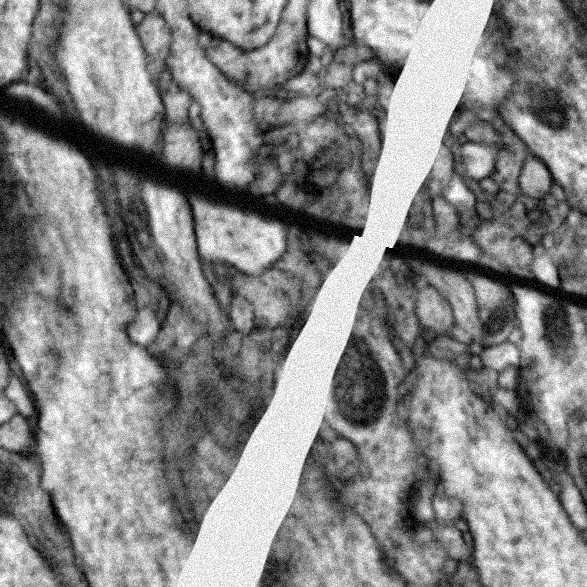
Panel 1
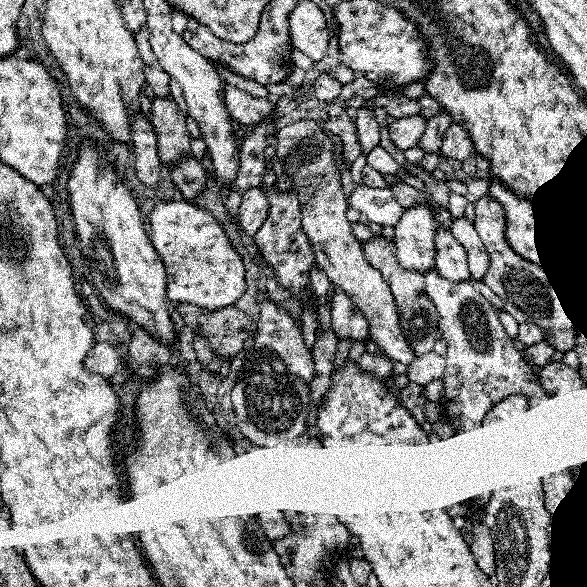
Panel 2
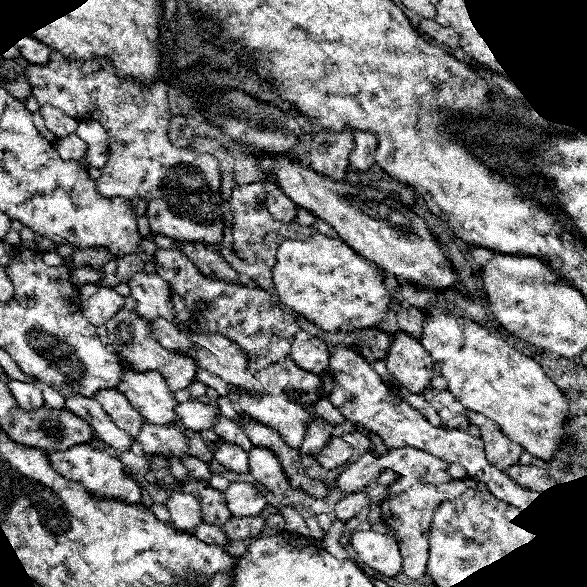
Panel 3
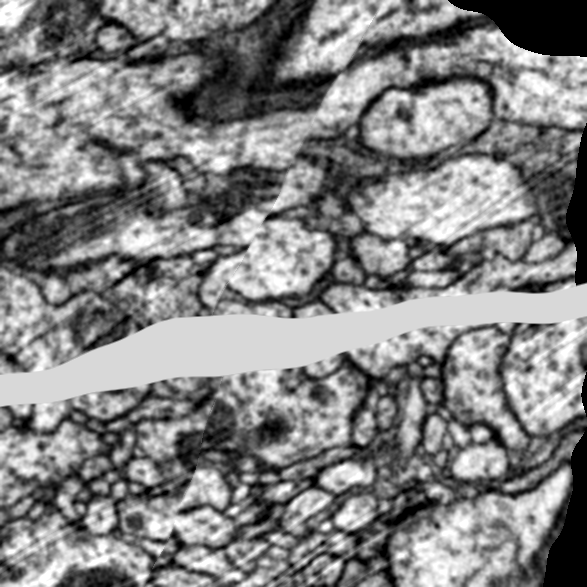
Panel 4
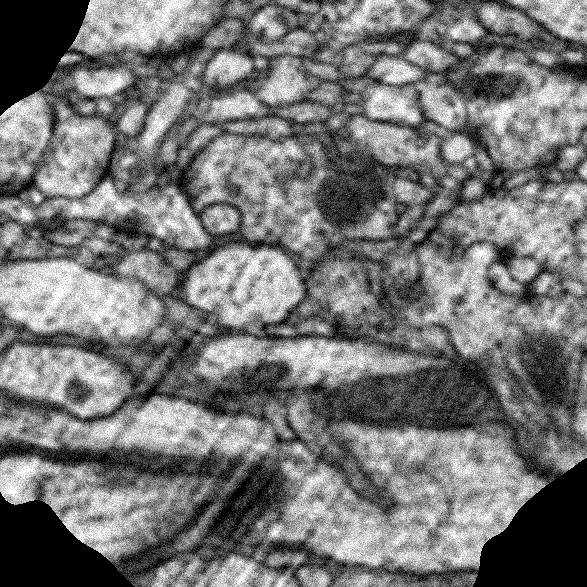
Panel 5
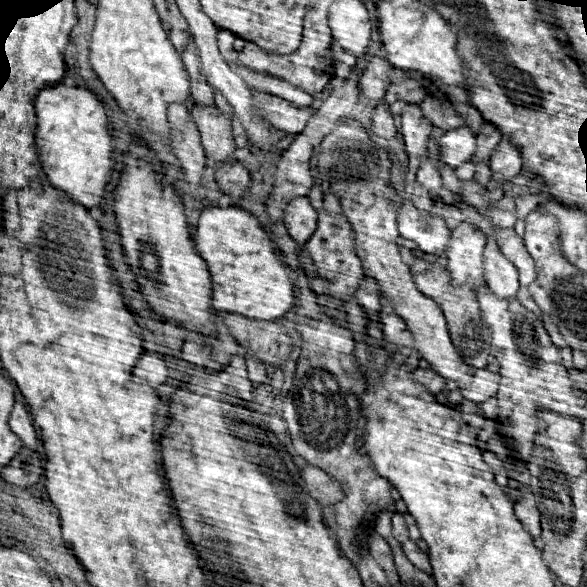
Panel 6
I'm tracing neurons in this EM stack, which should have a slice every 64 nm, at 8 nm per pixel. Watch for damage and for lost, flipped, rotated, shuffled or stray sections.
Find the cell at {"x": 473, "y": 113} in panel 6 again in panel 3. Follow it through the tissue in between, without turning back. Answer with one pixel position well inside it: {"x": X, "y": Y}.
{"x": 213, "y": 535}

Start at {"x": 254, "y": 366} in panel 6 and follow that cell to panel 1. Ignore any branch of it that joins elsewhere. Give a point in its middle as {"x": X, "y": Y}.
{"x": 242, "y": 316}

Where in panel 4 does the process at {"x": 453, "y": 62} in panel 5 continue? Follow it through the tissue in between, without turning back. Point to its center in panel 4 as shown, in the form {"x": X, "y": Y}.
{"x": 175, "y": 580}

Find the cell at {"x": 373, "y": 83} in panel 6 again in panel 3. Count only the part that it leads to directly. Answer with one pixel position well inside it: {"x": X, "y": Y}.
{"x": 353, "y": 502}

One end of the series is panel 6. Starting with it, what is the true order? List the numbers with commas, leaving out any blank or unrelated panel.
6, 2, 1, 3, 4, 5

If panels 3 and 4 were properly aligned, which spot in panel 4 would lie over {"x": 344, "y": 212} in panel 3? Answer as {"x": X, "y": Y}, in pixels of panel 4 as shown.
{"x": 220, "y": 227}

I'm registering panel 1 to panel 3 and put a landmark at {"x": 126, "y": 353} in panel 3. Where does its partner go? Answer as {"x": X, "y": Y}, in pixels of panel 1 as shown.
{"x": 505, "y": 308}

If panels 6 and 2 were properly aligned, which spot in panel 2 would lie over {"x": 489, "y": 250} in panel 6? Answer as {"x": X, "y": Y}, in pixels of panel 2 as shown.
{"x": 438, "y": 226}

